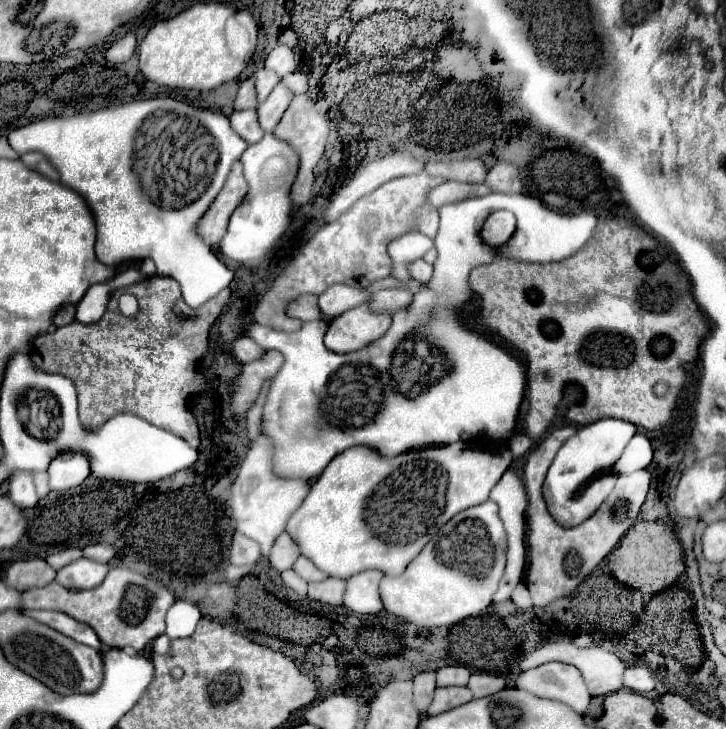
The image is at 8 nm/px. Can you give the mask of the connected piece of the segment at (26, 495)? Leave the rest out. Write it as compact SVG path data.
M14 470L12 476L8 478L10 482L10 498L14 504L20 504L22 508L34 508L38 502L34 482L32 482L32 472L22 472Z

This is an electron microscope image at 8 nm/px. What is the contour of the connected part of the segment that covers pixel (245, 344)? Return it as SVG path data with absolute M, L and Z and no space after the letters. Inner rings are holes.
M240 336L232 342L232 348L234 348L234 354L236 358L242 362L242 364L248 364L252 360L258 360L262 356L262 352L266 352L264 348L260 348L254 340L246 338L246 336Z

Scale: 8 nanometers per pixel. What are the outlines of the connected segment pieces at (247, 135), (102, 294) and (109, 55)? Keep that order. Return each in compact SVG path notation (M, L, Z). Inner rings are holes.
M242 110L242 112L232 112L230 114L230 126L234 128L234 132L244 138L248 144L254 144L256 140L260 140L260 136L264 136L264 130L258 124L258 116L256 110Z
M94 284L88 288L84 298L78 302L76 320L82 324L90 324L100 320L100 316L106 312L110 300L110 286L108 284Z
M128 32L124 38L120 38L118 42L114 42L106 52L106 60L112 62L112 64L118 64L118 62L126 62L132 54L134 54L134 48L136 48L136 36L132 32Z

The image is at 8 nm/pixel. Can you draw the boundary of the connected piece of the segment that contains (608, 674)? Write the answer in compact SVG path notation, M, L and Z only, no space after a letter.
M550 642L550 644L544 644L544 646L536 648L534 652L526 654L520 660L518 666L520 666L520 670L530 670L530 668L536 668L536 666L540 666L544 662L552 662L552 660L576 666L580 670L586 686L588 686L588 692L592 696L606 696L606 694L622 688L622 674L624 674L624 668L626 668L624 662L616 654L612 654L608 650L602 650L602 648L596 648L596 646L594 648L578 648L570 642Z

